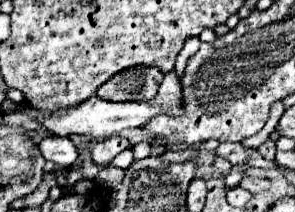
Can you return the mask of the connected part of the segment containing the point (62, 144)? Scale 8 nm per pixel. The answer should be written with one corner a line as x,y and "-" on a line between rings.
56,135
44,137
38,143
38,149
46,161
60,163
60,165
72,165
78,157
78,149
68,137
56,137

